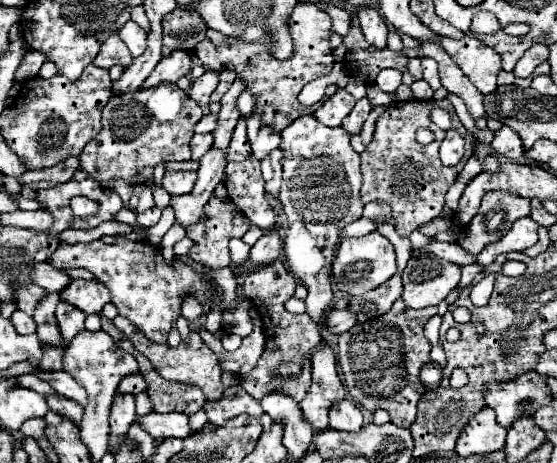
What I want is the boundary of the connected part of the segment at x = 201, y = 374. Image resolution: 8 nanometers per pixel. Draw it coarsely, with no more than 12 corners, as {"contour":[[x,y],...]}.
{"contour":[[127,318],[117,330],[165,380],[179,380],[219,400],[217,356],[191,332],[177,348],[151,344]]}

